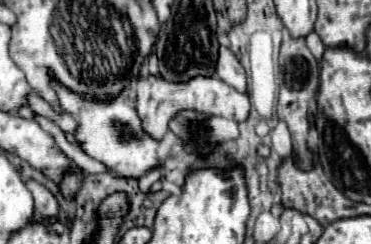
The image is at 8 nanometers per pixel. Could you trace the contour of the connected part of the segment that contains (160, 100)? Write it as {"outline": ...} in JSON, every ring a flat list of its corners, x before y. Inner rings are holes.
{"outline":[[137,75,133,79,133,87,137,93,137,111,143,121,145,131,155,137,163,139,163,135,169,131,169,121,181,113,181,109,197,109,199,113,205,113,207,117,219,115,231,121,245,121,251,109,247,93,237,93,237,89,225,85,217,77,191,77,185,83,165,81,161,75]]}

